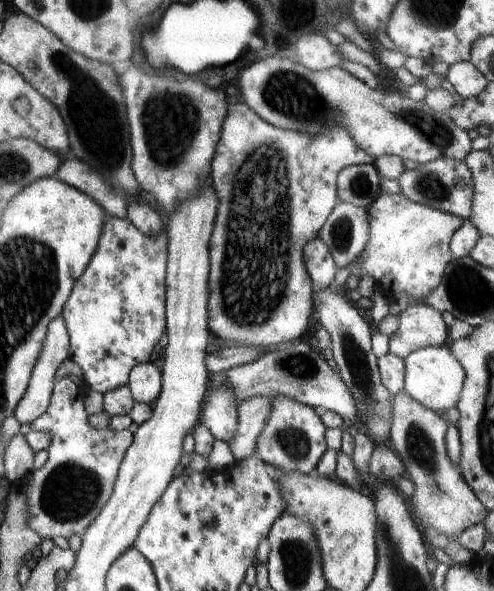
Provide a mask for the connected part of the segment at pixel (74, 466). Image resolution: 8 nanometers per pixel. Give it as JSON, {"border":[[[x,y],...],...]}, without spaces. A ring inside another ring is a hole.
{"border":[[[57,377],[50,405],[30,423],[31,431],[45,431],[52,438],[47,462],[40,469],[34,469],[22,484],[27,497],[29,526],[42,539],[83,537],[85,529],[107,504],[125,451],[134,439],[129,429],[91,428],[83,404],[85,397],[86,390],[75,385],[69,377]]]}

